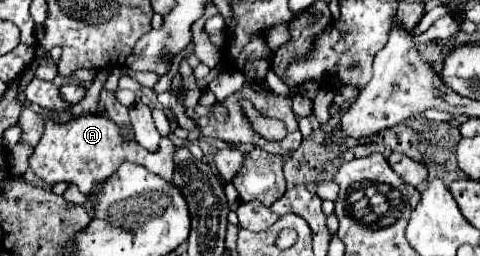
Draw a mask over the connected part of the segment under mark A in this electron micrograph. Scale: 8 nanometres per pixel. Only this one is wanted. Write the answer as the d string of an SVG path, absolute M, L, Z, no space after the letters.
M42 113L44 119L44 135L40 143L34 147L34 153L28 157L30 169L48 185L58 181L78 185L80 193L90 193L92 183L100 183L108 179L124 161L144 165L150 173L172 183L174 177L174 143L170 139L160 141L160 149L156 153L140 147L136 139L124 139L120 125L104 115L72 115L70 121L58 123L50 117L50 113Z

